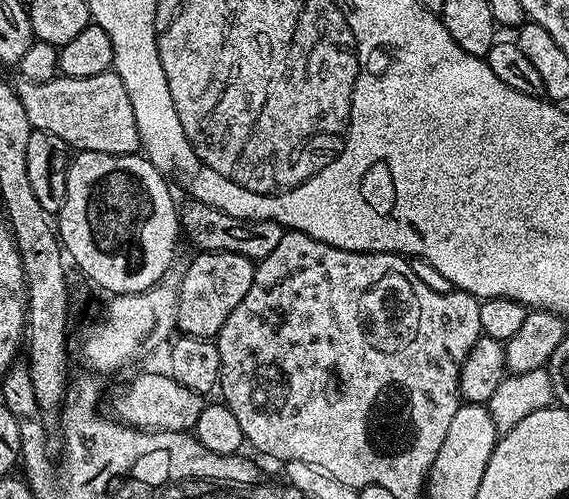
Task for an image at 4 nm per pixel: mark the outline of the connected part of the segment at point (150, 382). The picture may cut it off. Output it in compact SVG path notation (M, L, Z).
M142 373L134 378L126 391L117 399L115 416L123 423L138 429L172 430L175 433L193 430L204 410L205 398L184 387L171 374Z

